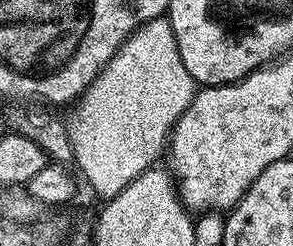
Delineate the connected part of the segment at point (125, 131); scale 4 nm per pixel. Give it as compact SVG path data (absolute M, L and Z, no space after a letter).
M157 17L147 24L139 26L120 47L117 54L101 69L95 80L89 84L76 101L67 116L67 128L71 147L73 148L72 164L76 172L101 196L108 199L119 195L143 171L154 168L157 156L164 154L167 142L175 123L187 111L193 101L195 82L191 71L183 67L179 59L179 43L175 43L175 31L164 17Z

